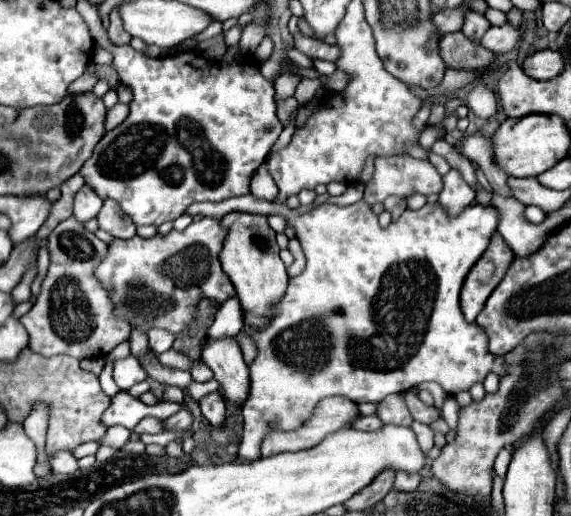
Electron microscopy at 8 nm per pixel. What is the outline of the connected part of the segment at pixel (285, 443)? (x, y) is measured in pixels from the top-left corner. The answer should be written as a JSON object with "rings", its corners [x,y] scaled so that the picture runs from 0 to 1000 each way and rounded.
{"rings":[[[574,769],[567,777],[560,777],[560,785],[553,789],[553,800],[546,804],[543,816],[536,816],[525,831],[515,831],[515,835],[476,835],[466,843],[466,851],[459,855],[459,886],[473,886],[473,882],[483,882],[483,878],[494,878],[494,874],[529,874],[529,870],[543,870],[550,862],[557,862],[571,843],[578,839],[588,839],[595,831],[606,831],[620,808],[627,808],[630,797],[627,797],[627,785],[606,769]]]}

